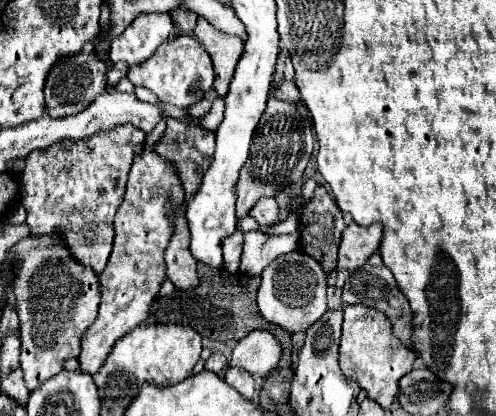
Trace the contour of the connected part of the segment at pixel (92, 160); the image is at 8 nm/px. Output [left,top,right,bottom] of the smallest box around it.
[21,124,145,272]

